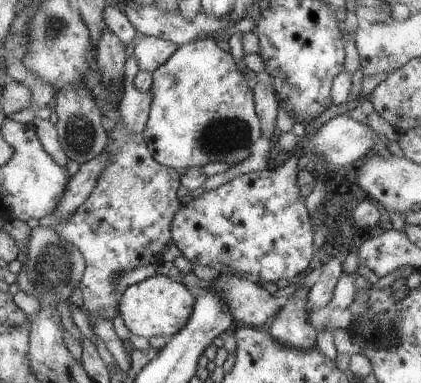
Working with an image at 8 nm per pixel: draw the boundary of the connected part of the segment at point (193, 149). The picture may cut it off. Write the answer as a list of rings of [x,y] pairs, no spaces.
[[[211,37],[178,45],[177,50],[152,72],[150,93],[152,101],[143,135],[151,156],[161,166],[176,171],[203,167],[210,162],[227,162],[233,166],[251,155],[251,146],[262,136],[252,85],[233,55],[219,48]]]

